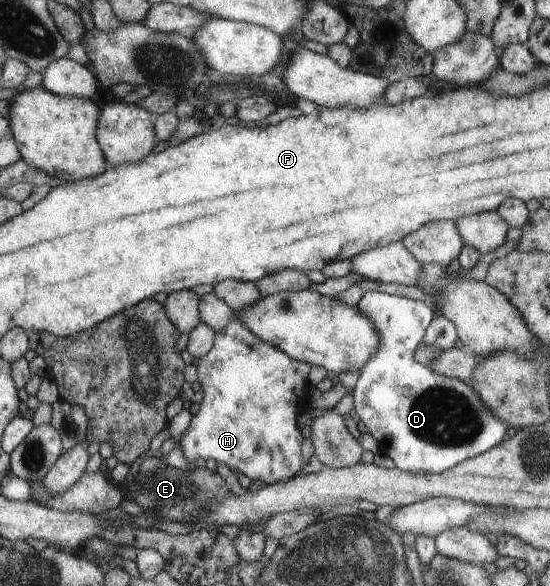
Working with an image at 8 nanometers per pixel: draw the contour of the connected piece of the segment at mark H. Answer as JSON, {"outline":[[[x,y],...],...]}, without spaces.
{"outline":[[[233,318],[216,332],[214,347],[199,359],[197,367],[204,397],[199,404],[199,412],[192,415],[191,424],[181,442],[190,465],[206,468],[206,459],[214,458],[217,463],[226,464],[230,469],[245,474],[251,480],[261,480],[266,485],[285,482],[297,475],[303,468],[303,434],[297,426],[299,394],[305,394],[305,378],[307,372],[311,372],[309,363],[295,360],[283,349],[261,340],[239,318]]]}

